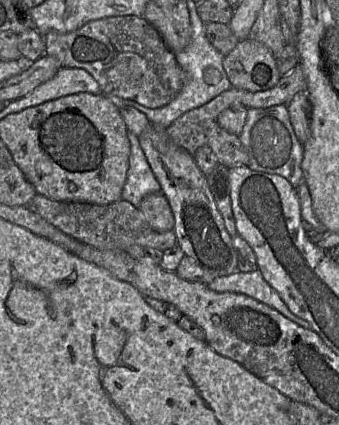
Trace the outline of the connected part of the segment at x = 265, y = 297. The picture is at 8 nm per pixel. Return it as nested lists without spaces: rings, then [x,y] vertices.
[[[259,269],[250,272],[236,271],[228,276],[218,276],[207,286],[216,292],[233,292],[248,295],[276,309],[289,320],[305,329],[312,326],[306,320],[293,314],[277,291],[264,279]]]

